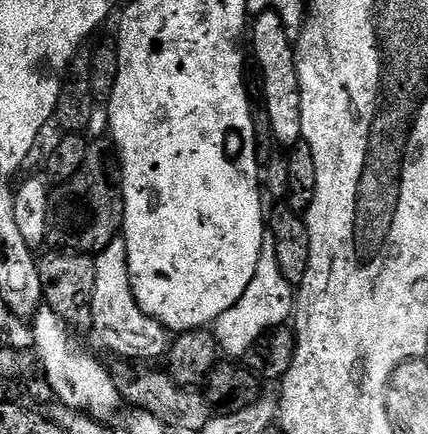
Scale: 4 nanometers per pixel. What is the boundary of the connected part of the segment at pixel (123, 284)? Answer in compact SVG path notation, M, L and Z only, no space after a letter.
M116 238L103 251L97 252L94 264L96 265L96 289L92 293L93 334L99 335L123 360L158 358L161 360L168 351L168 332L152 317L148 317L144 309L140 309L132 293L125 239Z

